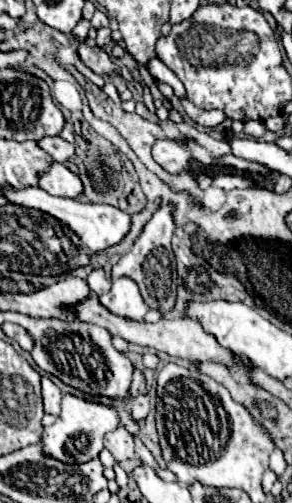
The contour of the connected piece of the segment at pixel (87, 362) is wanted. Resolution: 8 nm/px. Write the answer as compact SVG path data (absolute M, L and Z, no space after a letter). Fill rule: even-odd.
M29 317L29 333L35 341L33 359L43 371L95 397L99 395L115 397L115 399L127 397L133 365L123 353L119 353L111 345L111 335L105 329L95 327L91 323L83 323L83 321L65 323L59 319L31 319Z

